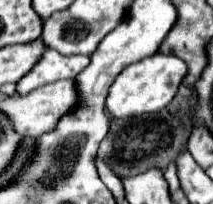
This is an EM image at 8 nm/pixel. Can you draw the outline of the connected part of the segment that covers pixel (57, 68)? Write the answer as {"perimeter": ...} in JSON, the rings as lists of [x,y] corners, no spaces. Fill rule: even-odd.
{"perimeter":[[[48,48],[40,62],[30,70],[30,74],[18,80],[16,90],[18,94],[30,94],[38,86],[46,86],[62,78],[76,78],[88,64],[90,56],[62,56],[56,50]]]}

